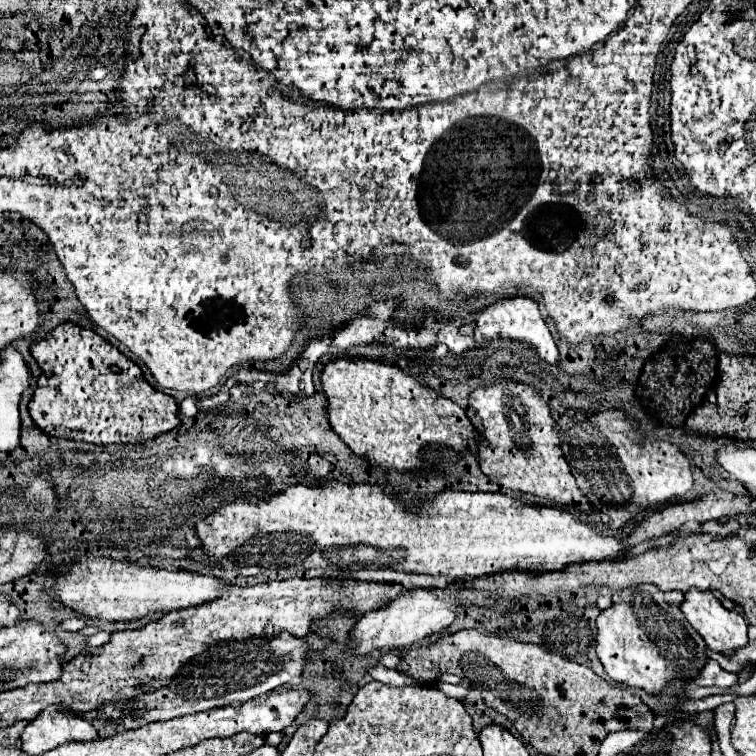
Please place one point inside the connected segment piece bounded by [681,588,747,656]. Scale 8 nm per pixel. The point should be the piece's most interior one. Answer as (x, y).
(723, 630)

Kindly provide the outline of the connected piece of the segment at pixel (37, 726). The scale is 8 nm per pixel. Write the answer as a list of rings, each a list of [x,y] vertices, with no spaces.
[[[49,706],[27,724],[21,734],[21,748],[25,754],[43,754],[63,742],[93,742],[97,738],[97,730],[81,716],[69,714],[59,706]]]

